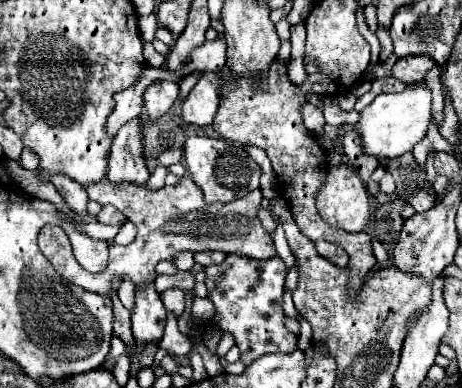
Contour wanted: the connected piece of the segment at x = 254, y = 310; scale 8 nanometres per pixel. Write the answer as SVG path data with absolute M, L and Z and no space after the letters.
M226 255L222 265L212 265L204 271L208 299L214 303L220 317L218 321L210 321L208 329L216 327L221 332L232 333L240 349L240 359L246 365L266 353L294 353L298 349L298 337L290 333L284 325L282 295L288 269L278 255L264 261L240 255Z

